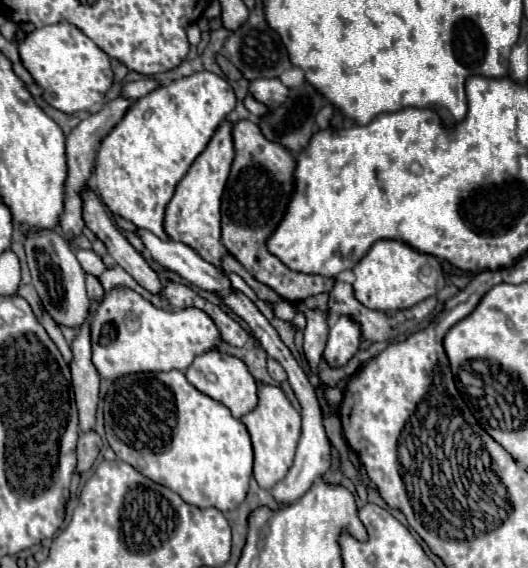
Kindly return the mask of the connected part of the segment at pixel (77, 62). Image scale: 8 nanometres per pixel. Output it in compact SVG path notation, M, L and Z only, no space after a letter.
M55 24L37 28L19 44L19 54L35 82L47 90L47 102L67 114L75 114L103 102L105 92L111 88L113 70L109 56L75 26Z

